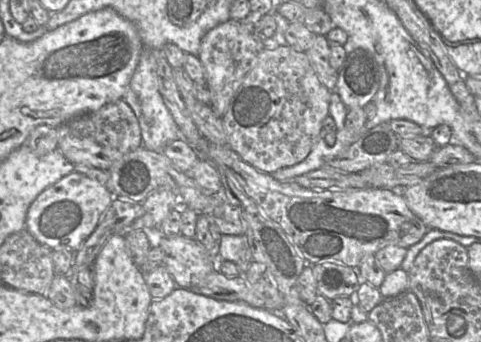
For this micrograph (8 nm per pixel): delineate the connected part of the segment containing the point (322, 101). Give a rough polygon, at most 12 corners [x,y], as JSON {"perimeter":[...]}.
{"perimeter":[[263,49],[222,118],[267,174],[309,155],[329,91],[305,52]]}

